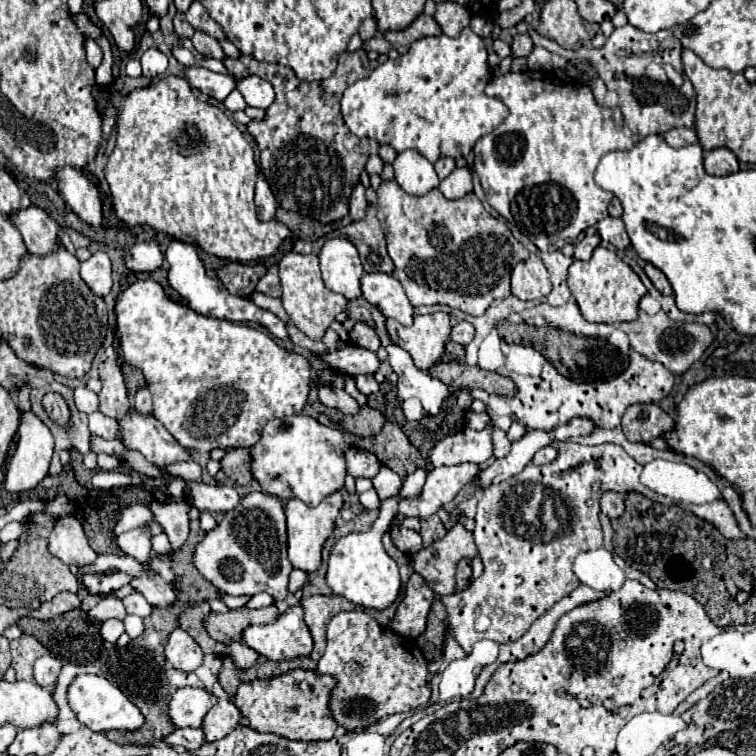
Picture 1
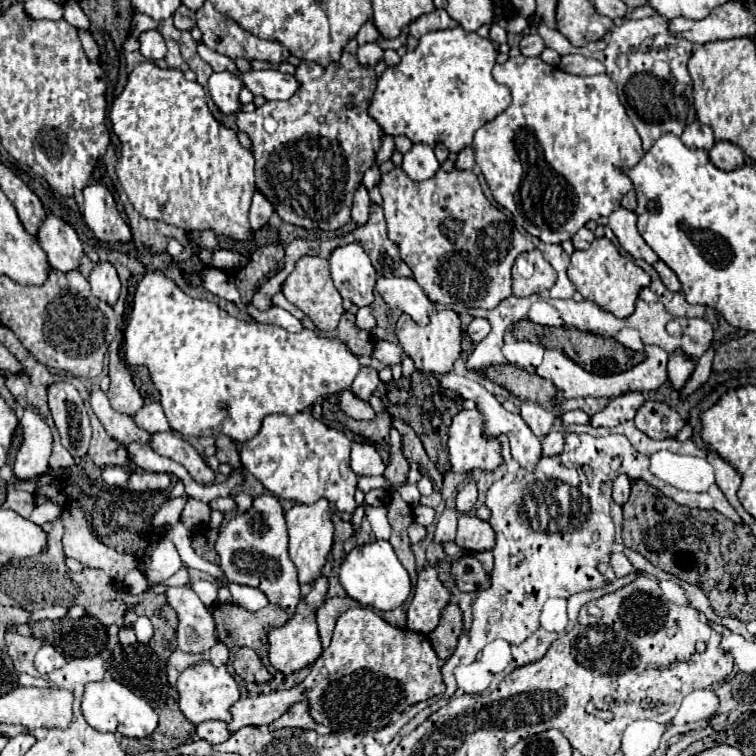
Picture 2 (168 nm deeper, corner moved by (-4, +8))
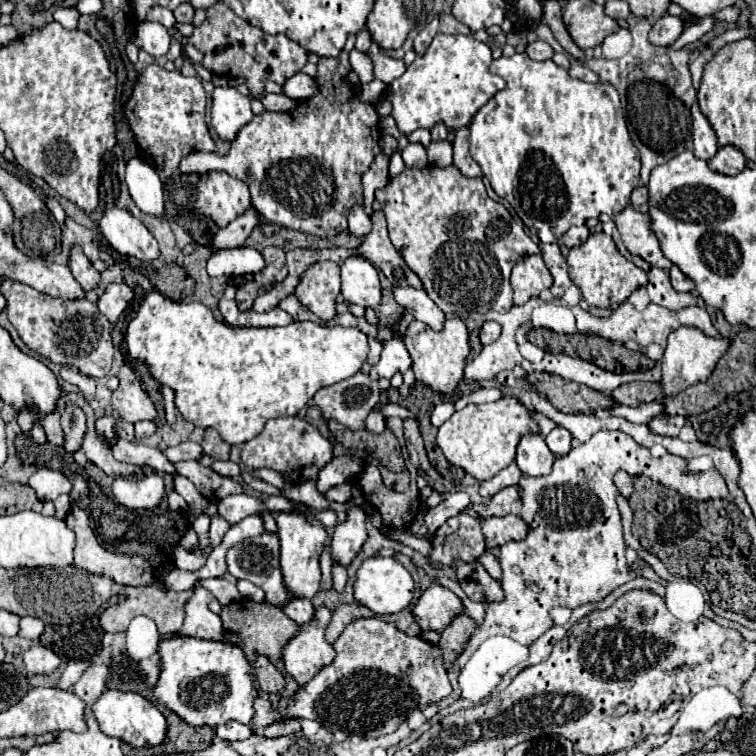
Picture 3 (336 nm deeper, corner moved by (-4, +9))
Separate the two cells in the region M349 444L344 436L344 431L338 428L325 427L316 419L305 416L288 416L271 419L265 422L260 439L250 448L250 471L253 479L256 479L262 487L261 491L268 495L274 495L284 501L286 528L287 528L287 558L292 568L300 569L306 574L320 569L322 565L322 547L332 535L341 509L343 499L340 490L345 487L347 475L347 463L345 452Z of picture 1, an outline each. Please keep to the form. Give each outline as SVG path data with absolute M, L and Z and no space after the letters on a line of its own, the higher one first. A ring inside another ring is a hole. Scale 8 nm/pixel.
M301 414L271 419L265 422L260 439L250 448L250 471L253 479L260 483L262 492L284 502L300 499L308 507L316 507L345 487L345 452L348 449L344 431L325 427L312 417Z
M340 492L328 496L316 507L308 507L300 499L290 499L284 503L287 528L287 558L292 568L300 569L306 574L320 569L322 565L322 547L332 535L337 519L343 505Z

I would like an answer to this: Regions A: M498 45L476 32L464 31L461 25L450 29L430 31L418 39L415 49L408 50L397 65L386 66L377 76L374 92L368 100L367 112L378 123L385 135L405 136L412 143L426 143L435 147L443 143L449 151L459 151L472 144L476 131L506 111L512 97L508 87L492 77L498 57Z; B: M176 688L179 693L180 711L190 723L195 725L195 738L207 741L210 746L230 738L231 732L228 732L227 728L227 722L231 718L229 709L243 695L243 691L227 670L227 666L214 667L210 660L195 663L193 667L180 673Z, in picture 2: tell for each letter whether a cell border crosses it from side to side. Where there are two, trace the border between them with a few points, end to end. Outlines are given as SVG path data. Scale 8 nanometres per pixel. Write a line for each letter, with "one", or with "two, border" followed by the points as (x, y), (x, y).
A: one
B: two, border (226, 722), (224, 720), (209, 719), (203, 720), (195, 726)

